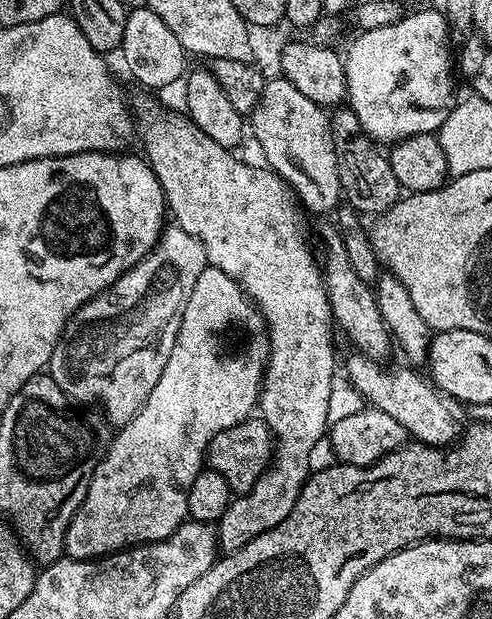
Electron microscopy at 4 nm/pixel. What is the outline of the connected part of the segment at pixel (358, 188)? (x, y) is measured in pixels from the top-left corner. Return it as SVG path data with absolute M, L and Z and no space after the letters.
M341 105L331 112L332 136L336 158L342 168L342 195L347 206L361 216L379 217L389 211L402 197L402 188L394 169L388 165L388 155L378 146L375 139L362 129L358 117L351 107Z

